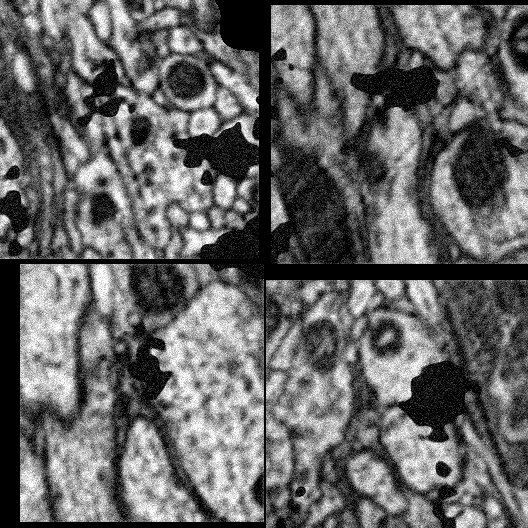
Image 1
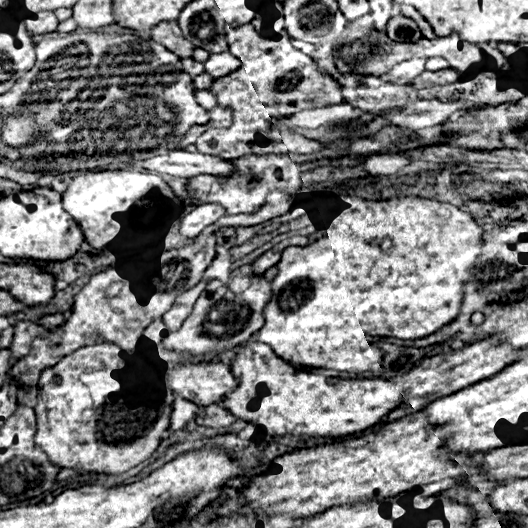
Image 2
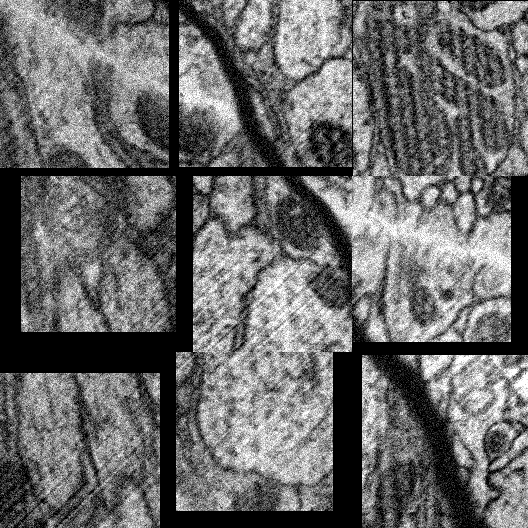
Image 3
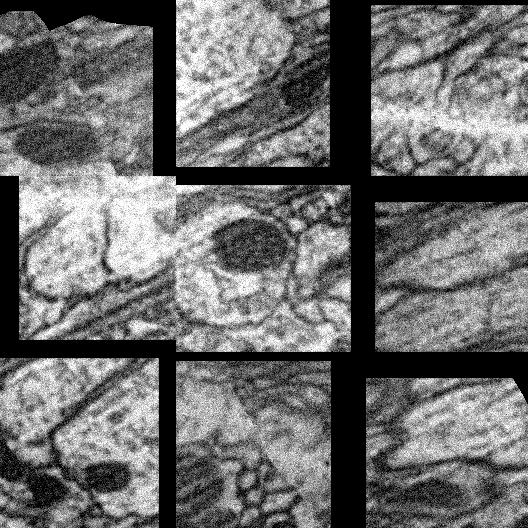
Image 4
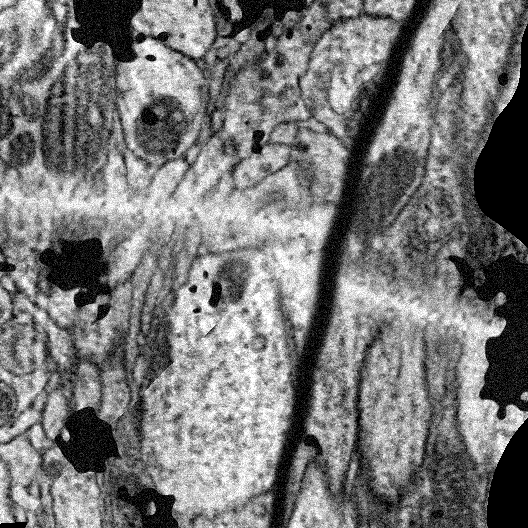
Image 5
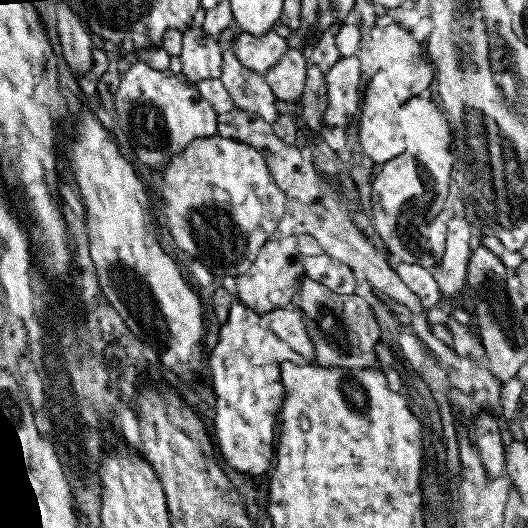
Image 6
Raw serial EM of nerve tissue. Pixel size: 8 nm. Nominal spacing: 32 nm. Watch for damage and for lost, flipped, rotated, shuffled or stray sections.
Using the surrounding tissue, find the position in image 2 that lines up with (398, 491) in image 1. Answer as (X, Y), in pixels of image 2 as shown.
(4, 265)

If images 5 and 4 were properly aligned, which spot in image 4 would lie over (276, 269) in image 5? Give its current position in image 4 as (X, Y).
(83, 445)

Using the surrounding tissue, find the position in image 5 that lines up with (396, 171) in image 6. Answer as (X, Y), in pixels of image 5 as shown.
(182, 67)

